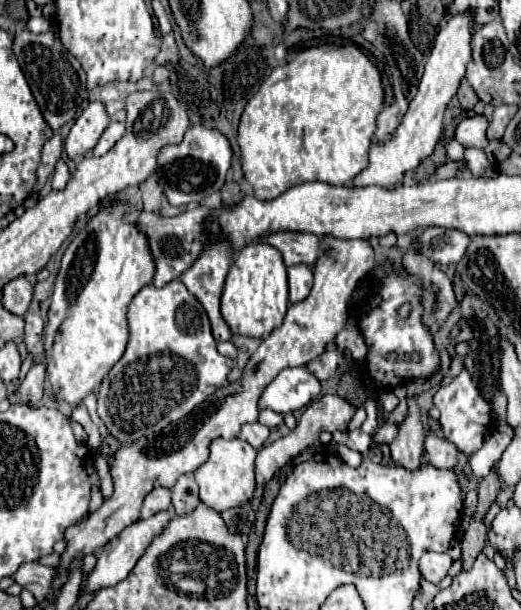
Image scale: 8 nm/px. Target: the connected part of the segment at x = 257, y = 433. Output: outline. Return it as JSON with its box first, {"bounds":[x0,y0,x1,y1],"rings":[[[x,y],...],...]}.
{"bounds":[240,422,268,448],"rings":[[[254,422],[254,424],[244,424],[242,426],[242,432],[240,432],[240,438],[246,440],[252,448],[262,448],[262,444],[268,440],[268,428],[262,426],[260,422]]]}

